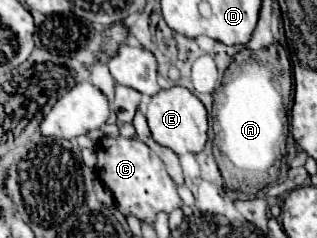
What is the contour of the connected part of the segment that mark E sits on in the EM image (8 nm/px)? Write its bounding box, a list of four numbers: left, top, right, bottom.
[146,87,208,155]

